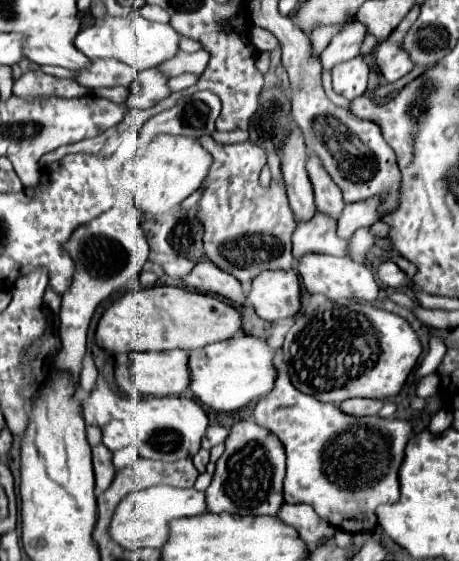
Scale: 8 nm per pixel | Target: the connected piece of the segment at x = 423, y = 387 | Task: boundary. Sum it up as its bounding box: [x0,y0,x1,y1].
[418,373,440,397]

